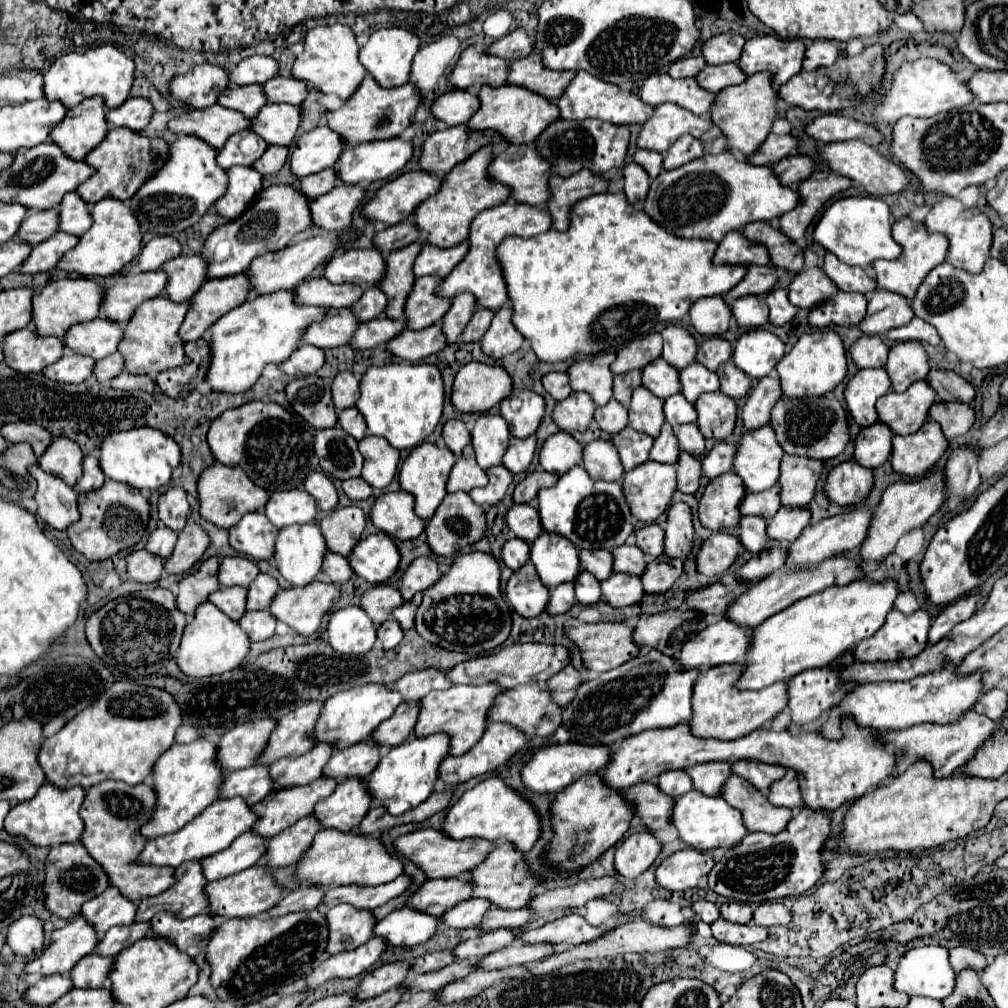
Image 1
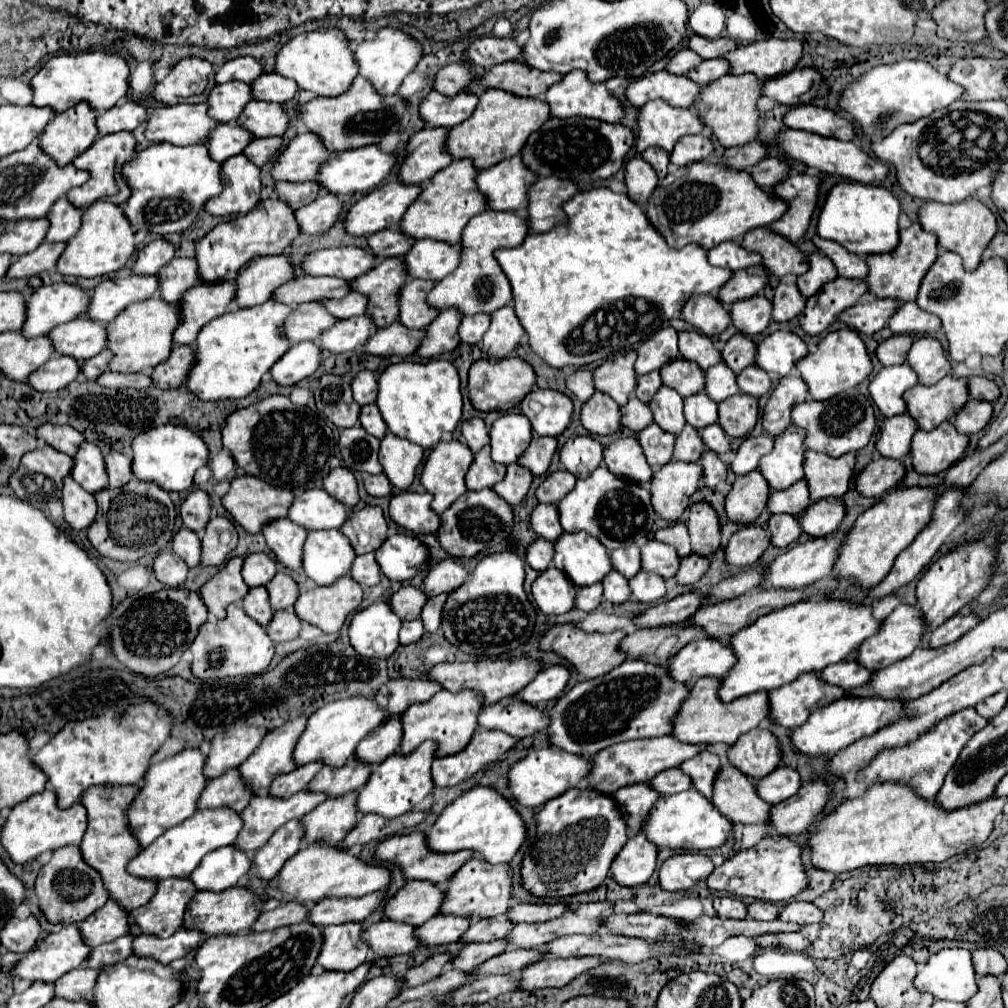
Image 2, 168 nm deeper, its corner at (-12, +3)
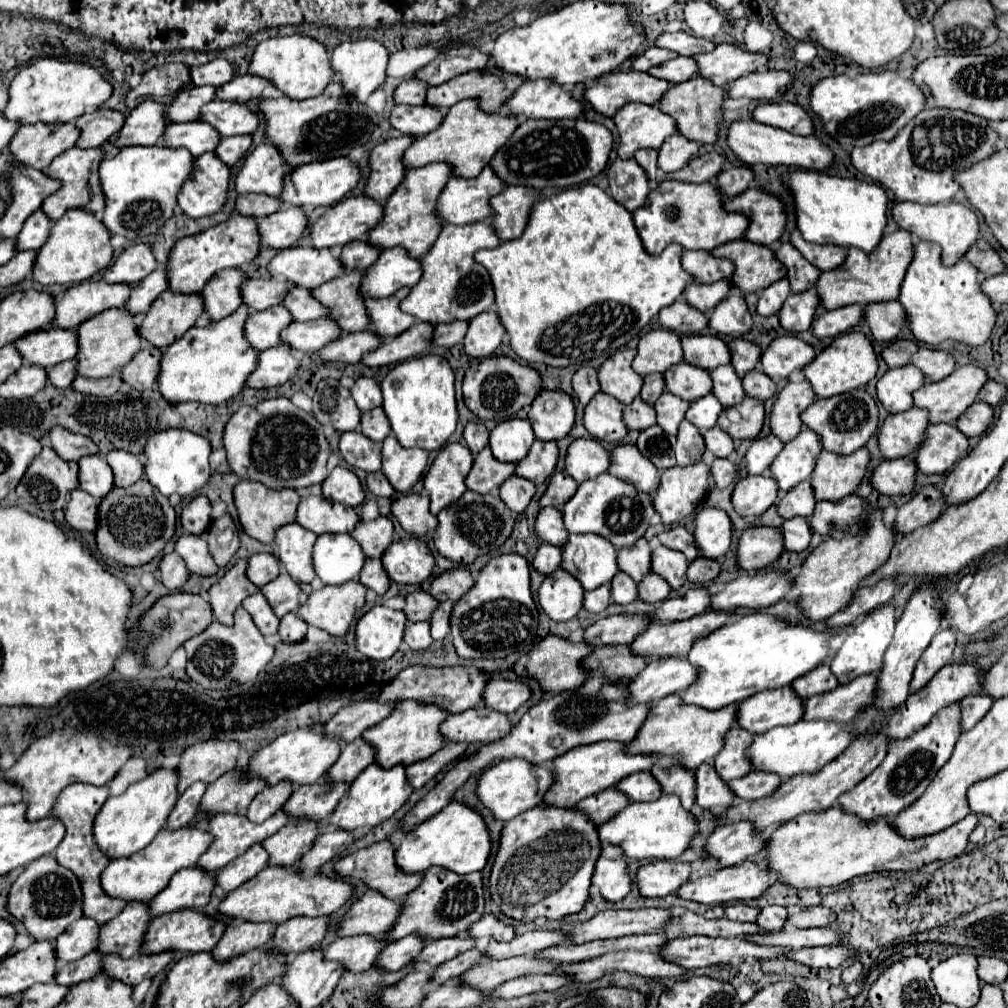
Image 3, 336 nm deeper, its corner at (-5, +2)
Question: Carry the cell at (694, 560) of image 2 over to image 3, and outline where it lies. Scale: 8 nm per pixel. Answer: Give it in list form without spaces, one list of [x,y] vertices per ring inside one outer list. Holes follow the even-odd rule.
[[[697,557],[689,569],[687,569],[687,579],[691,583],[699,583],[699,585],[707,585],[709,581],[717,579],[717,575],[721,573],[721,563],[715,559],[707,559],[707,557]]]

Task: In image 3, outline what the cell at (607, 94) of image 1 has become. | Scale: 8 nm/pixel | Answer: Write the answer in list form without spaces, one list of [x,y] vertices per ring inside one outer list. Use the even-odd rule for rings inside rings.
[[[525,81],[509,99],[503,103],[507,115],[519,119],[577,119],[583,113],[581,101],[575,101],[571,93],[565,93],[559,85],[551,81]]]

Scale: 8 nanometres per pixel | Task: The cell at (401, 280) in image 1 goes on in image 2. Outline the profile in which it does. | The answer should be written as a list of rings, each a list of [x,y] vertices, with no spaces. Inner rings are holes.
[[[402,258],[378,260],[376,266],[364,276],[350,282],[352,290],[368,296],[368,316],[378,328],[386,328],[398,320],[398,292],[406,284],[406,266]]]

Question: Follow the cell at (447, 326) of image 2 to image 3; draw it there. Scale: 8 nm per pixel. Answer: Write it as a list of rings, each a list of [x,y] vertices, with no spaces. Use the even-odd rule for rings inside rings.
[[[417,321],[401,335],[393,339],[381,339],[375,351],[365,353],[361,357],[361,363],[367,367],[385,367],[417,357],[431,345],[431,335],[433,335],[433,327]]]

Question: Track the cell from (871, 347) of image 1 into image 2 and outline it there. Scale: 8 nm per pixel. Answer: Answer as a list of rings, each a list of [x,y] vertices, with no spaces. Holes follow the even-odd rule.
[[[908,334],[890,336],[888,340],[884,340],[884,342],[876,348],[876,358],[878,358],[884,366],[904,364],[904,362],[906,362],[906,354],[908,354],[912,342],[914,342],[914,338],[908,336]]]

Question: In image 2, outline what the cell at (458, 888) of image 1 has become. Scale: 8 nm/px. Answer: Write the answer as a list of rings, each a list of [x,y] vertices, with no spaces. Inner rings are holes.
[[[410,880],[386,904],[386,918],[422,926],[438,914],[442,906],[442,886],[428,884],[428,880]]]

